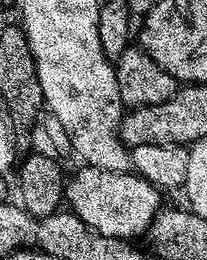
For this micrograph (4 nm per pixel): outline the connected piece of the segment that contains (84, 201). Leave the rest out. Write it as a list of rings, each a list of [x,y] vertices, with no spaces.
[[[81,165],[80,171],[76,175],[67,179],[64,187],[64,199],[67,209],[71,213],[80,217],[83,222],[92,230],[96,230],[102,236],[111,238],[122,238],[125,240],[136,240],[136,237],[147,235],[152,227],[152,221],[162,209],[160,197],[161,191],[157,187],[151,186],[145,178],[140,178],[135,172],[110,172],[109,170],[99,170],[93,166]]]

